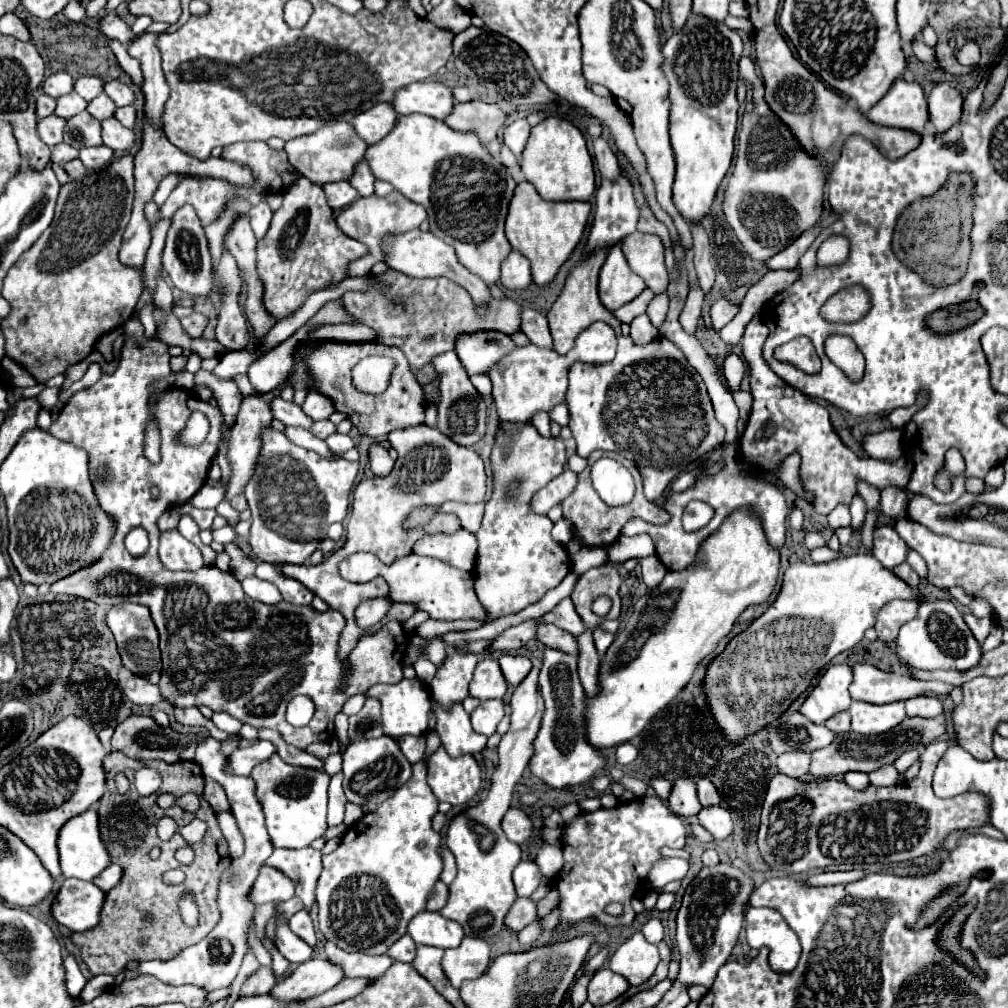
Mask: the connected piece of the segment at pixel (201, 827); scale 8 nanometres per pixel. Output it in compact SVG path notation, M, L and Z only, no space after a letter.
M194 819L184 827L176 826L176 831L181 833L189 845L193 845L196 842L200 841L206 832L206 829L206 823L199 819Z

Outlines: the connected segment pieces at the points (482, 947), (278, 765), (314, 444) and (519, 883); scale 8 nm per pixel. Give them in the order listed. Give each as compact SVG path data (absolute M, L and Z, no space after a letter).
M464 938L458 948L446 950L442 968L454 988L464 980L474 980L486 972L490 962L490 946L480 938Z
M274 754L252 770L252 778L256 782L256 794L264 808L266 826L276 848L304 848L326 832L326 804L330 784L326 770L316 772L316 768L294 768Z
M286 426L286 428L284 428L284 434L288 436L290 442L294 442L294 444L298 444L298 446L302 446L302 448L314 450L314 452L318 452L320 456L332 460L326 442L320 440L320 438L316 438L316 436L312 436L310 430L304 430L304 428L288 428L288 426Z
M524 858L514 868L514 886L516 886L518 896L530 896L538 888L540 880L542 880L542 874L540 874L540 868L534 860Z

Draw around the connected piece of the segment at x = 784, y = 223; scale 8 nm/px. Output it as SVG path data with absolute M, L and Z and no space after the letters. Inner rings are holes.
M740 58L740 76L752 82L754 110L746 112L740 122L738 156L730 182L724 192L724 216L744 250L758 262L766 262L802 232L818 224L822 216L822 196L826 186L826 164L806 154L790 130L774 116L764 100L764 84L758 80L754 60Z

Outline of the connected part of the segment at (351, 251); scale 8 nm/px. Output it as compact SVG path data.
M300 176L300 180L296 180L296 184L292 188L288 188L288 192L282 194L282 206L274 212L272 216L272 224L268 228L268 232L264 234L264 240L258 240L256 246L256 272L258 278L264 286L264 308L266 312L270 312L276 320L282 320L286 316L292 316L298 308L302 308L302 304L306 302L306 298L322 288L328 286L336 286L338 282L348 278L348 264L366 256L368 248L366 244L348 238L338 226L336 226L336 216L332 212L332 208L328 208L326 204L326 196L324 196L324 188L320 184L310 182L308 178Z

